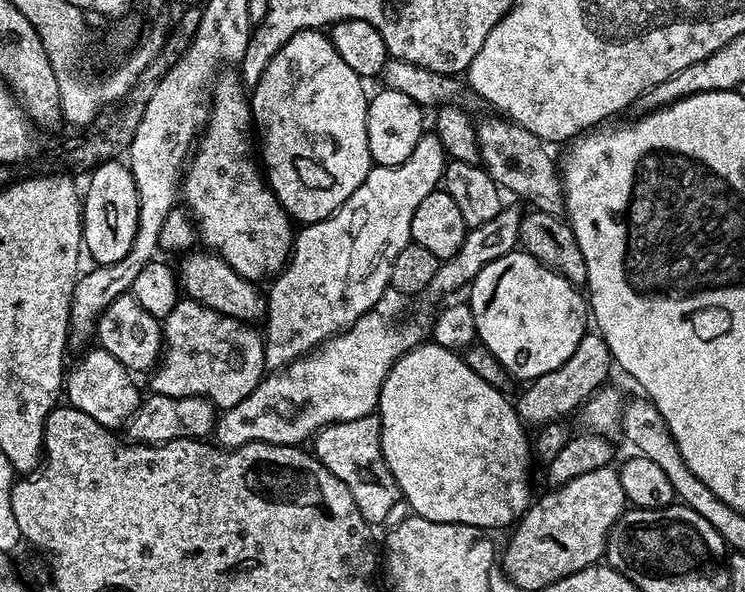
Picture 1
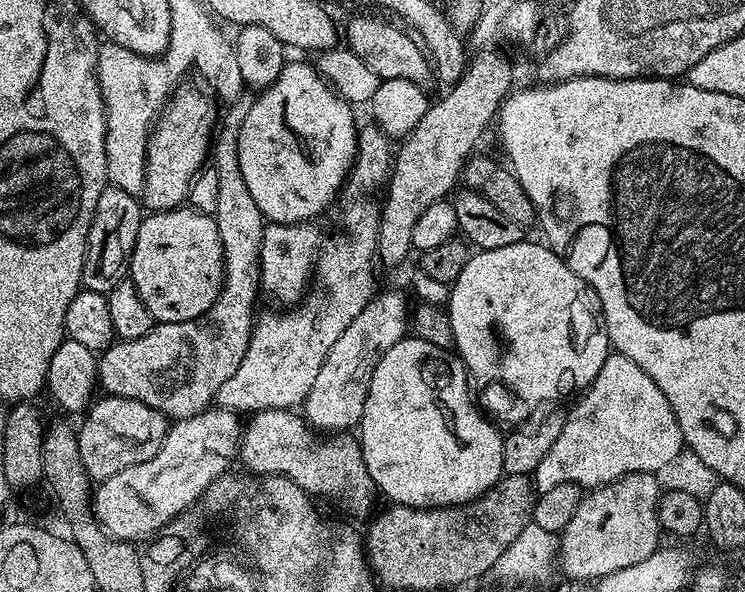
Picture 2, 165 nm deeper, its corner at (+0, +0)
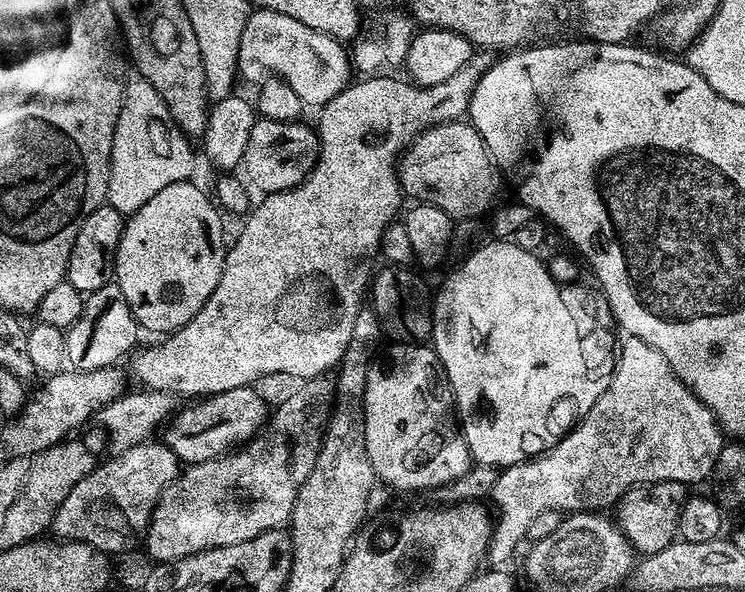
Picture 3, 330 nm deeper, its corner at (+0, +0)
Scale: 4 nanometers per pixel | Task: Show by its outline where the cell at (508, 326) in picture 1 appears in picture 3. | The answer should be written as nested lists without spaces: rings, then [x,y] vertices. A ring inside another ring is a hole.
[[[508,240],[481,242],[474,250],[474,254],[470,254],[470,258],[466,258],[466,262],[458,266],[458,270],[454,270],[439,281],[440,289],[437,287],[432,297],[431,347],[440,363],[440,372],[448,381],[448,389],[452,391],[452,401],[456,403],[456,415],[460,417],[460,429],[464,441],[468,443],[468,449],[473,457],[481,461],[507,462],[516,459],[517,456],[526,456],[537,448],[543,448],[590,402],[590,398],[596,393],[596,388],[604,379],[604,372],[608,369],[608,357],[612,354],[614,343],[612,323],[606,314],[606,306],[602,306],[602,298],[591,280],[580,274],[555,280],[548,273],[543,258],[534,249],[512,243],[516,242]]]

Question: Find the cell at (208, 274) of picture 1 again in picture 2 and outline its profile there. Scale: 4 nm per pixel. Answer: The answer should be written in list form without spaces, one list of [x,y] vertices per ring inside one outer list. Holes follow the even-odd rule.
[[[191,206],[145,215],[134,242],[130,278],[155,323],[186,322],[206,314],[224,285],[224,251],[215,219]]]

